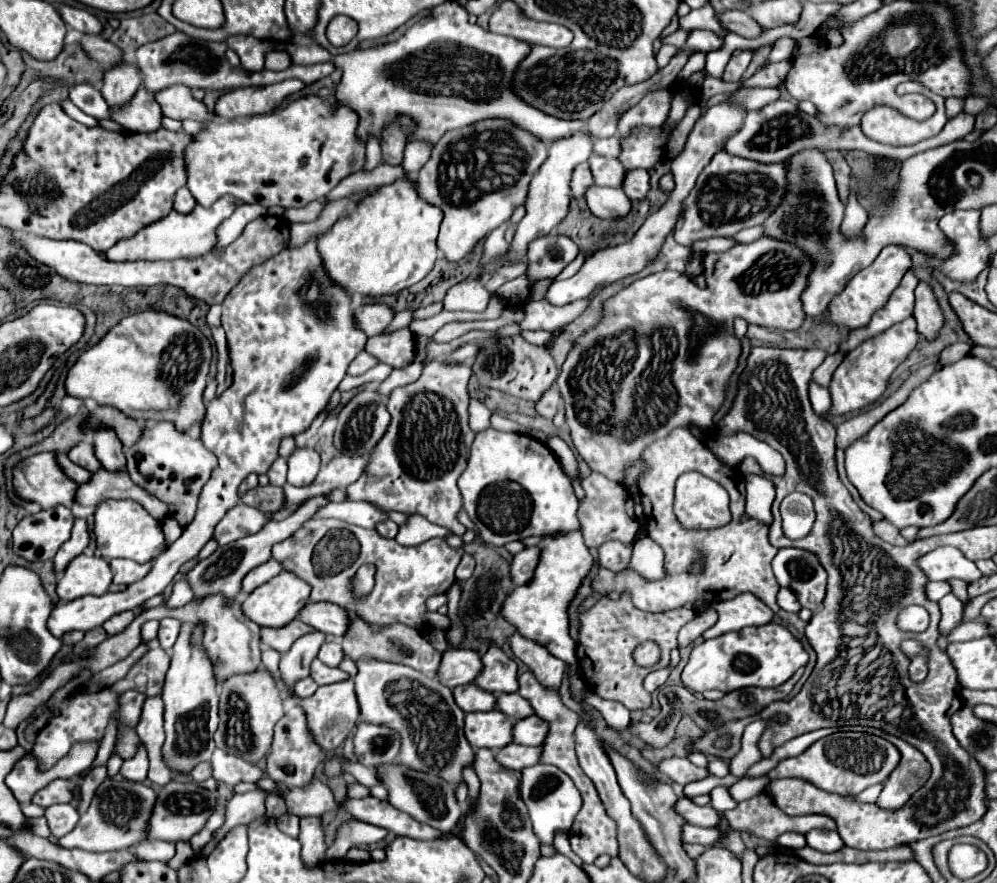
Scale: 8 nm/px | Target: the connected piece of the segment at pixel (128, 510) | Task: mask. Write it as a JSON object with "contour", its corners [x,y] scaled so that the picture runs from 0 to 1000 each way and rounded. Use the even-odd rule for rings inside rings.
{"contour":[[[107,566],[101,569],[95,578],[93,605],[97,614],[97,623],[105,634],[113,632],[129,632],[135,636],[155,636],[157,627],[165,623],[168,614],[163,609],[161,591],[145,580],[145,575],[135,566]]]}

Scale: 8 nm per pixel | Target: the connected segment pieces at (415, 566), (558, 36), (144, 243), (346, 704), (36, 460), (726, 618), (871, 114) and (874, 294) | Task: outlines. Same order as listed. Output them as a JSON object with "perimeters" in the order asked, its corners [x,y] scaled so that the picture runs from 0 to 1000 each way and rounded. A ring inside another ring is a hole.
{"perimeters":[[[[320,589],[320,598],[302,598],[298,605],[288,609],[286,614],[280,614],[274,618],[274,632],[282,636],[282,641],[294,650],[298,650],[302,657],[310,659],[312,664],[312,680],[314,682],[336,682],[348,691],[358,693],[362,700],[372,704],[374,709],[384,709],[390,704],[402,704],[410,707],[418,713],[426,709],[424,693],[426,680],[434,673],[446,673],[450,664],[456,659],[456,643],[464,630],[464,621],[452,621],[446,609],[432,609],[420,618],[402,618],[392,609],[384,609],[378,605],[378,600],[366,600],[360,596],[346,593],[342,589]],[[364,639],[376,639],[378,650],[376,650],[376,666],[374,670],[364,677],[364,680],[354,680],[354,673],[350,668],[350,655],[358,648],[360,641]]],[[[505,2],[503,9],[490,23],[490,34],[496,39],[509,39],[531,50],[545,50],[553,54],[567,54],[575,45],[575,36],[563,27],[539,25],[523,18],[515,2]]],[[[222,222],[212,236],[204,236],[198,231],[190,242],[182,242],[178,238],[172,238],[161,251],[153,251],[153,256],[145,256],[145,260],[139,260],[133,270],[123,270],[113,281],[109,281],[105,288],[109,294],[178,294],[178,292],[192,292],[202,290],[216,281],[218,276],[218,258],[220,254],[230,247],[238,233],[244,229],[232,222]]],[[[354,770],[322,777],[312,790],[298,790],[294,784],[290,784],[290,790],[294,790],[298,800],[306,804],[306,811],[310,813],[310,827],[314,827],[314,836],[318,836],[318,840],[326,845],[326,854],[338,849],[348,831],[356,827],[356,818],[360,813],[360,797],[354,784]]],[[[55,512],[35,514],[21,521],[13,532],[13,548],[21,564],[37,569],[41,575],[51,575],[57,571],[71,575],[79,550],[65,539],[61,528],[57,528]]],[[[751,670],[727,682],[717,682],[715,689],[721,693],[721,702],[705,718],[705,723],[719,723],[747,709],[765,709],[775,700],[775,693],[757,673]]],[[[908,93],[904,97],[900,97],[900,106],[910,106],[910,104],[924,104],[928,106],[930,111],[934,111],[940,120],[938,129],[932,134],[932,136],[926,136],[926,138],[918,138],[914,134],[908,134],[904,131],[900,125],[896,122],[890,122],[890,120],[880,120],[876,125],[872,125],[866,134],[864,134],[864,147],[870,156],[878,159],[878,161],[884,161],[884,163],[890,163],[890,165],[914,165],[914,163],[920,163],[928,156],[936,156],[938,152],[942,152],[950,138],[950,131],[948,131],[948,111],[942,109],[942,106],[936,106],[932,100],[924,97],[924,93]]],[[[892,276],[884,283],[884,288],[878,292],[878,297],[874,301],[870,301],[868,306],[864,306],[850,324],[844,333],[840,333],[827,356],[827,365],[831,365],[834,369],[848,369],[852,374],[860,374],[866,371],[874,356],[888,347],[888,342],[892,340],[892,333],[902,324],[904,315],[908,313],[908,308],[914,304],[914,292],[910,285],[906,285],[904,279]]]]}

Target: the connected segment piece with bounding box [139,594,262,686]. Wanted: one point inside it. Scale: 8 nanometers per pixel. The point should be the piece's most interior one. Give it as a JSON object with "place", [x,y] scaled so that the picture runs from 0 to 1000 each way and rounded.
{"place":[233,728]}

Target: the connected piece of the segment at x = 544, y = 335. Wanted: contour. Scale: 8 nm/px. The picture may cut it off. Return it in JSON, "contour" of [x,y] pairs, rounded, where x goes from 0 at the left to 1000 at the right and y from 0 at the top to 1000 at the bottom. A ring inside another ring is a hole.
{"contour":[[[523,376],[523,381],[525,381],[531,390],[545,392],[545,390],[553,383],[553,376]]]}

